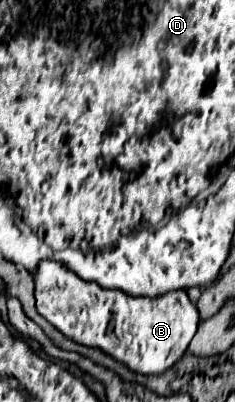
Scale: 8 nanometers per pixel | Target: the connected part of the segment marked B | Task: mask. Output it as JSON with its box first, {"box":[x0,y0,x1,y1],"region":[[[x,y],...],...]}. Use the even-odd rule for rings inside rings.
{"box":[35,263,199,373],"region":[[[39,263],[35,271],[37,311],[65,337],[105,351],[135,373],[165,373],[187,351],[197,327],[199,311],[187,291],[167,291],[159,299],[123,295],[123,291],[103,291],[97,283],[85,283],[65,263]]]}

